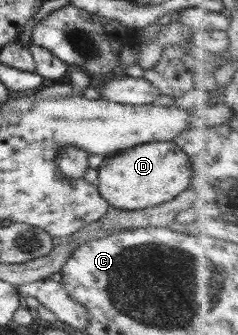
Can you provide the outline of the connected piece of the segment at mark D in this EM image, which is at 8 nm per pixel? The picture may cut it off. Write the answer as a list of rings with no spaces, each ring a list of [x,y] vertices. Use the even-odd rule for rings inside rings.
[[[173,142],[133,145],[108,158],[97,168],[97,192],[110,208],[141,210],[152,206],[166,208],[170,199],[184,199],[191,176],[189,157]]]

